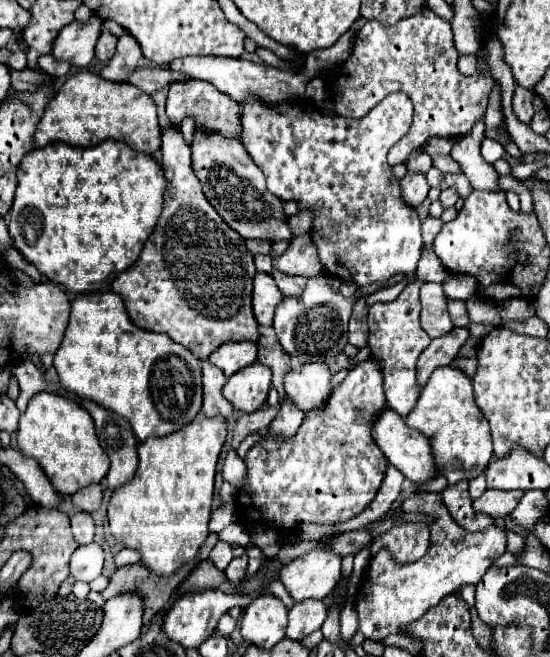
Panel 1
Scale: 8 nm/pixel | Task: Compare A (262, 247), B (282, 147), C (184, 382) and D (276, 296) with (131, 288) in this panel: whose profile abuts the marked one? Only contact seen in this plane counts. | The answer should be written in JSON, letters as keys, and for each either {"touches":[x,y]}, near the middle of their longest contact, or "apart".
{"A":{"touches":[247,247]},"B":"apart","C":{"touches":[152,331]},"D":{"touches":[251,300]}}

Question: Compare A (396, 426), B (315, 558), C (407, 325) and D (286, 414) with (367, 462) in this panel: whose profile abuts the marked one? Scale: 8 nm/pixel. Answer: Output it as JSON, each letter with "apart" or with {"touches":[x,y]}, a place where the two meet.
{"A":{"touches":[373,438]},"B":"apart","C":{"touches":[383,378]},"D":{"touches":[286,438]}}

